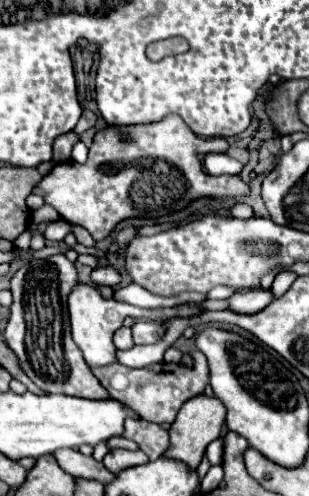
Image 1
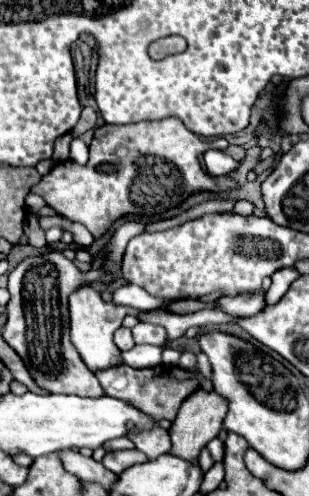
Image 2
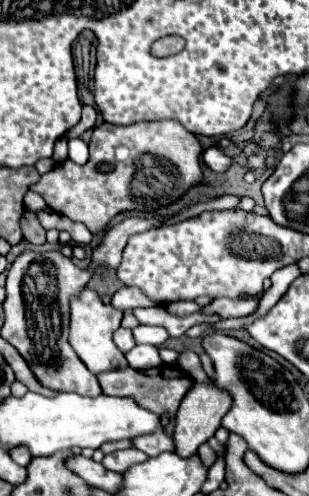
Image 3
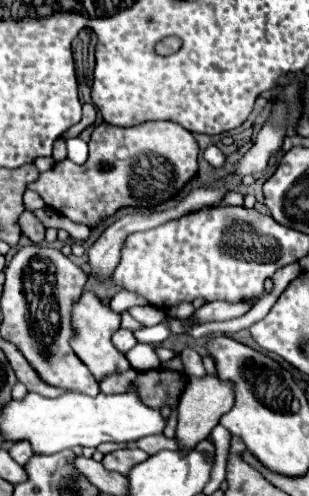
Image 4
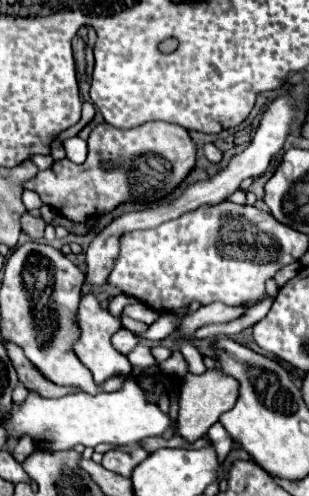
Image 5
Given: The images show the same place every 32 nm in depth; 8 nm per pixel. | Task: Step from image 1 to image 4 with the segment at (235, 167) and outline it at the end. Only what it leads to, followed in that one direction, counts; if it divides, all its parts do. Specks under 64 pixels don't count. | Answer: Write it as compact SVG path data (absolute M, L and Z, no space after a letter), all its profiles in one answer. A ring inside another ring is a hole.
M210 144L210 146L204 150L204 158L206 158L212 166L216 166L216 168L220 168L220 166L224 164L224 154L222 154L214 144Z

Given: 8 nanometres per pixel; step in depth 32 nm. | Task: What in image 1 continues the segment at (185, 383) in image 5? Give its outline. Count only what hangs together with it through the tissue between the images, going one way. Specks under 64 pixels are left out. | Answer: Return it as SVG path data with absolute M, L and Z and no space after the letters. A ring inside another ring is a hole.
M198 394L194 398L190 398L188 402L184 402L178 416L176 416L176 420L170 426L170 448L166 452L168 458L186 460L186 464L190 468L198 468L206 446L220 436L224 416L226 416L226 408L224 408L222 400L218 400L218 396Z

